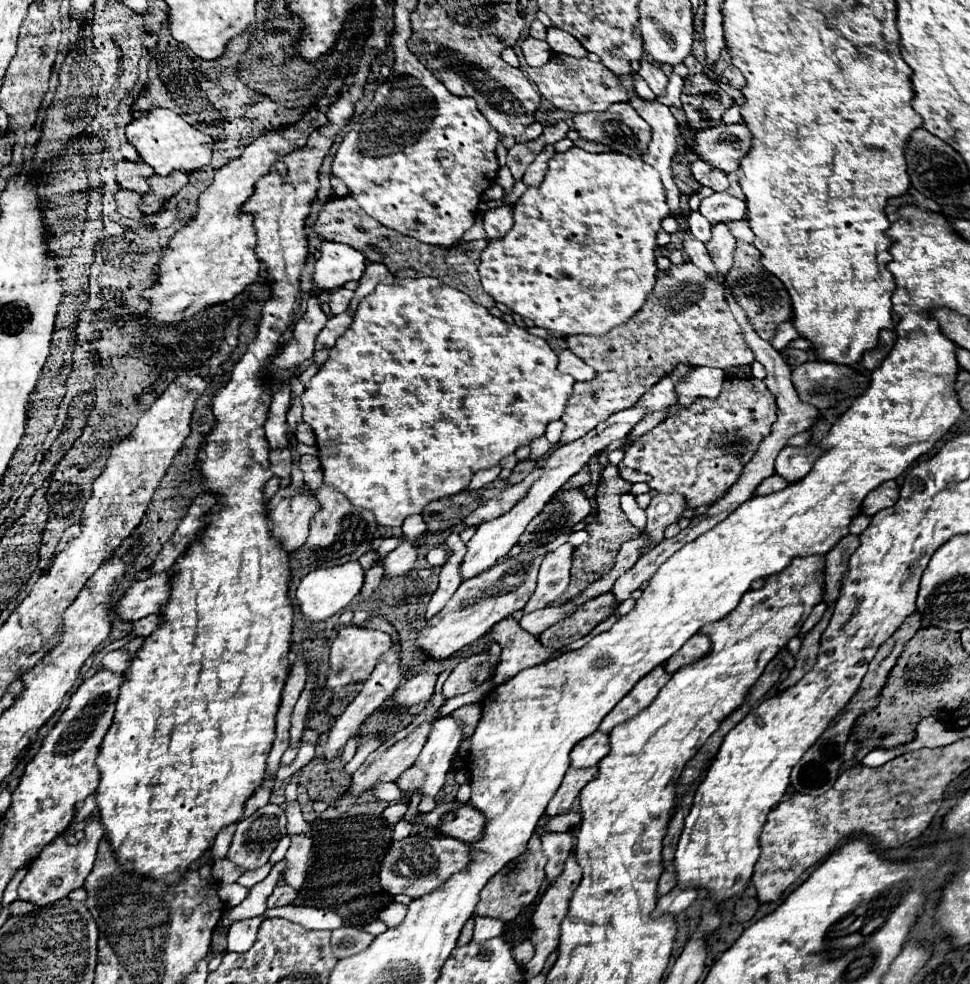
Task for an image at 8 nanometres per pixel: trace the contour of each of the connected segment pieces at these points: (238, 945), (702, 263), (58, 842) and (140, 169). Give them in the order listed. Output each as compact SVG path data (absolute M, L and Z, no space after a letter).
M263 916L257 918L249 918L249 920L241 920L235 922L229 928L229 952L245 952L251 948L251 944L255 942L259 924L263 922Z
M687 234L681 244L683 244L685 254L689 256L689 260L691 260L695 266L699 266L703 272L707 272L707 274L711 274L711 276L715 274L713 260L711 260L711 256L707 254L705 244L701 244L701 240L697 240L693 234Z
M89 814L87 818L89 818L89 824L85 826L85 840L72 846L65 841L63 836L59 836L45 847L41 856L33 862L33 866L29 866L27 876L19 884L19 900L27 900L37 906L45 906L45 904L65 898L71 890L83 886L85 878L89 876L89 872L93 868L97 844L103 838L101 818L97 814Z
M121 160L115 164L115 180L121 188L139 192L139 194L147 194L149 192L149 184L147 178L153 174L153 168L149 168L149 164L145 162L127 162Z

